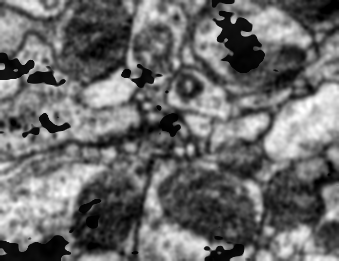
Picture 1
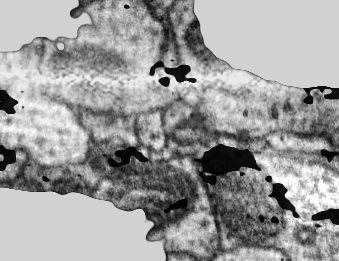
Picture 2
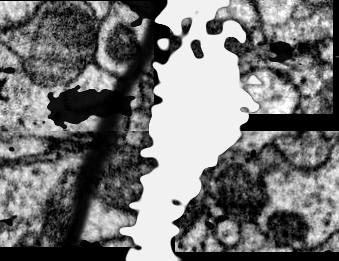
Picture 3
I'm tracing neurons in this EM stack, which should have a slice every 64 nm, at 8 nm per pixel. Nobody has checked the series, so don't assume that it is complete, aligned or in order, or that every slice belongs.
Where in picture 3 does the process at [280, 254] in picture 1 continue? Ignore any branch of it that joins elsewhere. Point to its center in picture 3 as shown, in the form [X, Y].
[228, 232]

